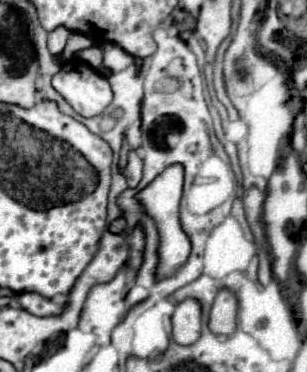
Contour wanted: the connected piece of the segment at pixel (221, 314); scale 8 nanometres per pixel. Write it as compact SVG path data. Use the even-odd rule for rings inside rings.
M220 290L210 310L210 330L214 334L232 334L236 330L236 296L230 290Z

